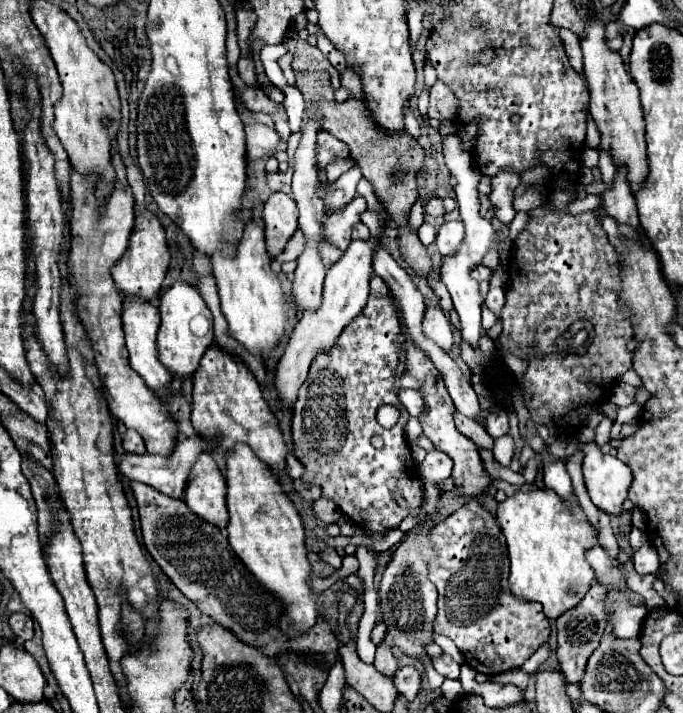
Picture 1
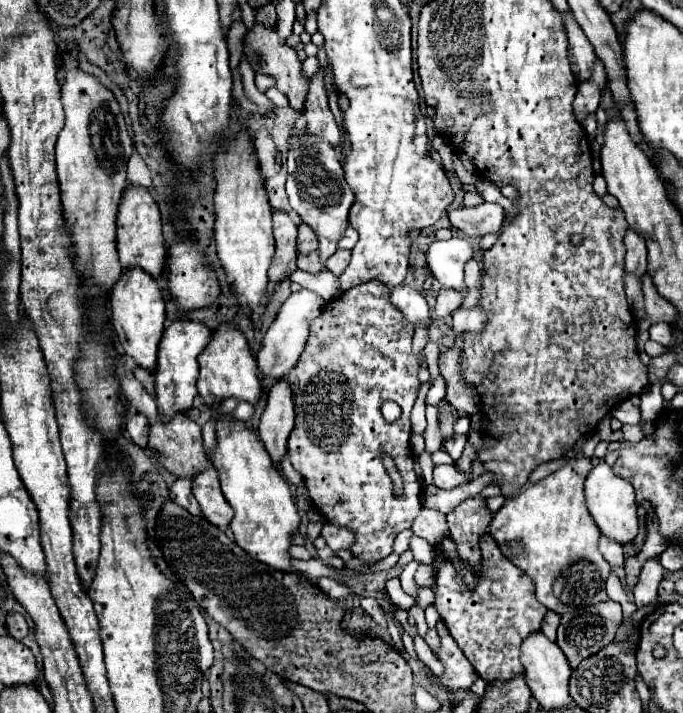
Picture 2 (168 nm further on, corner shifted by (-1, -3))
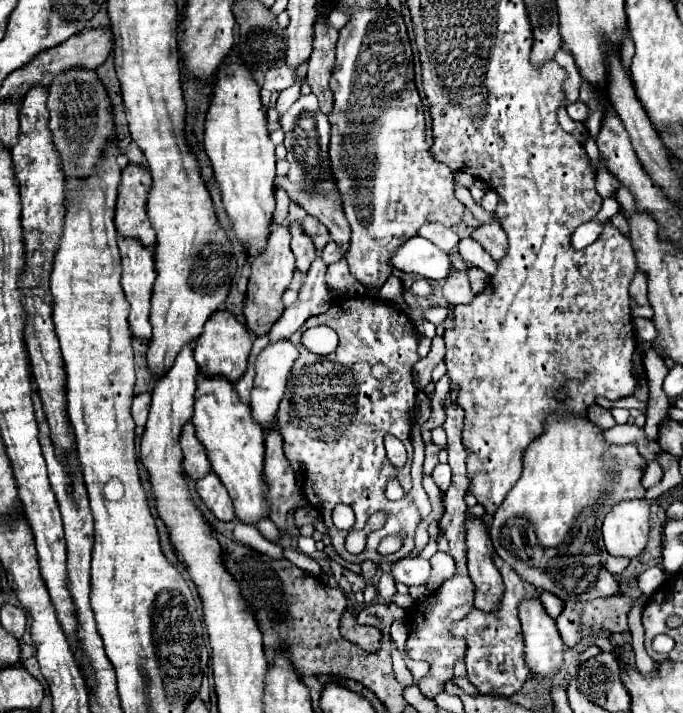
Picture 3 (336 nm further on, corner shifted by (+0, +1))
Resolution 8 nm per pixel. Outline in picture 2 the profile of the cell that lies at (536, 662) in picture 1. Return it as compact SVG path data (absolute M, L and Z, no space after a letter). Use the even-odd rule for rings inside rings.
M547 612L547 618L545 618L543 628L541 628L541 632L543 632L549 640L553 640L553 642L555 642L555 630L557 630L557 626L559 626L559 618L561 618L561 616L557 616L555 612Z

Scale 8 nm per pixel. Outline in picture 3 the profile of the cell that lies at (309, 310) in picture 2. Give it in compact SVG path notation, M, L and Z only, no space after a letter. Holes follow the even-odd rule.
M280 340L280 342L268 344L254 360L256 378L254 378L254 388L252 388L252 396L250 396L250 408L252 408L252 420L256 420L256 424L262 430L274 428L274 424L276 424L278 404L284 396L286 380L288 380L288 374L290 374L290 368L292 368L296 356L298 356L298 350L292 346L292 342L290 340Z

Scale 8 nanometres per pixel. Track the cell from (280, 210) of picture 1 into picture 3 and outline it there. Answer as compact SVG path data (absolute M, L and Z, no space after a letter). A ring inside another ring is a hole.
M276 226L268 238L264 252L252 260L252 268L250 268L244 316L246 316L246 328L254 336L268 334L272 324L282 316L282 312L284 312L282 294L292 282L292 272L294 272L294 256L290 250L290 232L286 226Z

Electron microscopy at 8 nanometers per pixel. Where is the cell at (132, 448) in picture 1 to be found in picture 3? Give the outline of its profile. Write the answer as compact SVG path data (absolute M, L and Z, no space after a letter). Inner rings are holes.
M142 392L142 394L134 396L134 402L132 402L132 418L134 418L134 422L138 426L144 426L146 424L148 412L150 412L150 392Z

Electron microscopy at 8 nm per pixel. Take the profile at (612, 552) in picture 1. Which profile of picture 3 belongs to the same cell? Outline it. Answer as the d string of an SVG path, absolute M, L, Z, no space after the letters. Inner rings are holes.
M612 596L612 598L596 598L588 602L568 602L562 610L562 614L556 618L558 632L566 646L578 644L584 636L590 636L592 632L610 630L610 632L628 632L628 612L634 606L634 598L630 596Z

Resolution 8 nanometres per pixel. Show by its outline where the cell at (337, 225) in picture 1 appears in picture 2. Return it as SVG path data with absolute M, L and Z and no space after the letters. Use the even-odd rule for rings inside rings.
M337 248L337 252L335 252L335 254L329 258L329 262L327 262L327 268L329 268L335 276L339 276L339 274L347 268L349 258L351 258L351 250Z

